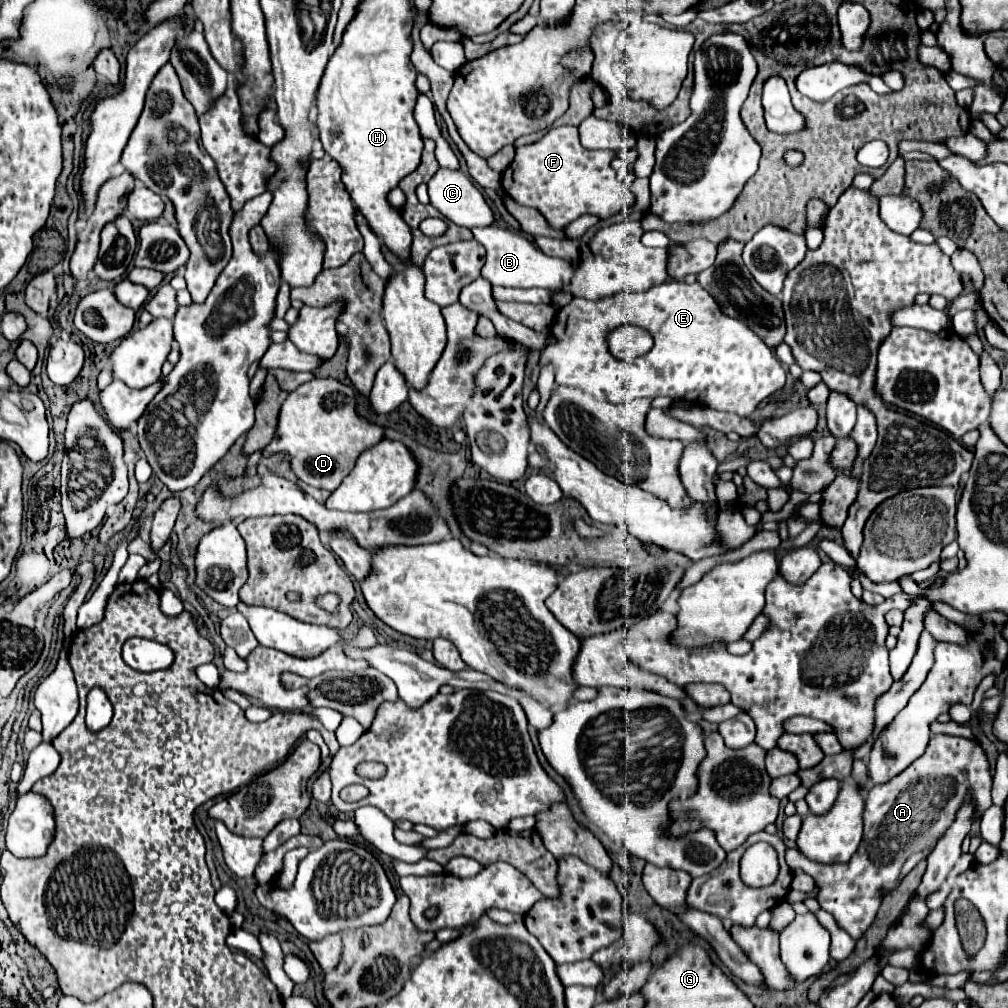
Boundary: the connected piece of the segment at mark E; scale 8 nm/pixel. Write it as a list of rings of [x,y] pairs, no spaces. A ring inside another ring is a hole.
[[[664,281],[662,285],[656,285],[646,293],[618,293],[618,297],[610,297],[610,301],[586,301],[574,297],[568,307],[564,305],[556,313],[550,335],[554,337],[554,343],[542,349],[540,367],[554,367],[556,385],[578,387],[600,401],[622,403],[634,397],[666,395],[674,401],[688,401],[748,417],[760,401],[782,389],[788,379],[786,369],[782,369],[782,363],[776,359],[772,349],[762,345],[762,339],[758,339],[754,331],[746,329],[742,321],[726,317],[700,283],[688,285],[684,281]],[[624,323],[646,329],[654,339],[654,347],[640,357],[646,363],[642,371],[636,371],[636,359],[622,361],[608,351],[608,335]]]

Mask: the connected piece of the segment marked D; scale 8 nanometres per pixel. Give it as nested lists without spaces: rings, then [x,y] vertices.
[[[312,379],[294,389],[278,417],[274,439],[262,449],[262,457],[276,453],[288,455],[294,475],[318,489],[334,491],[354,469],[358,455],[382,439],[382,427],[370,425],[356,415],[356,391],[336,379]]]

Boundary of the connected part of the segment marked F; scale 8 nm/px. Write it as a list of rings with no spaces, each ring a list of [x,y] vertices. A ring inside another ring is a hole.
[[[562,125],[562,127],[550,129],[540,141],[516,149],[514,161],[506,167],[506,171],[502,171],[502,189],[516,203],[538,209],[544,215],[546,223],[556,231],[562,231],[564,227],[568,227],[572,221],[576,221],[582,215],[596,215],[600,221],[604,221],[636,203],[634,193],[616,177],[614,169],[610,167],[612,157],[614,157],[614,151],[604,151],[604,149],[592,151],[582,147],[578,141],[578,127]]]

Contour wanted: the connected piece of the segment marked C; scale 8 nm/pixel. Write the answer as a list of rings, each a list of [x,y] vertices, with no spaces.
[[[440,167],[434,173],[434,177],[428,181],[428,195],[430,195],[430,205],[434,209],[438,209],[444,219],[456,223],[458,227],[474,229],[474,227],[492,225],[492,221],[494,221],[492,209],[488,207],[484,195],[474,187],[474,183],[470,181],[470,177],[466,173],[462,173],[462,171]]]

